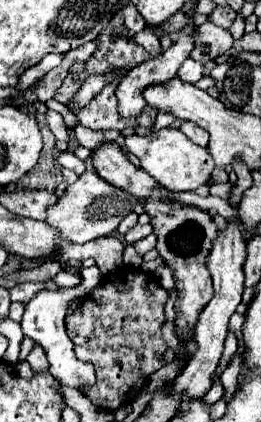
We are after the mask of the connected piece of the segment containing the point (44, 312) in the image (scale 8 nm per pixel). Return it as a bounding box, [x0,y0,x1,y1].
[21,266,101,388]

